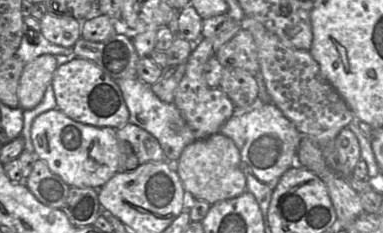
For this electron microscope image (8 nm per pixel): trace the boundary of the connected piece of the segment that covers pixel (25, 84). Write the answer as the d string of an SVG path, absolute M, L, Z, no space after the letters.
M49 54L24 65L17 88L18 105L22 110L33 109L41 102L57 67L55 56Z

